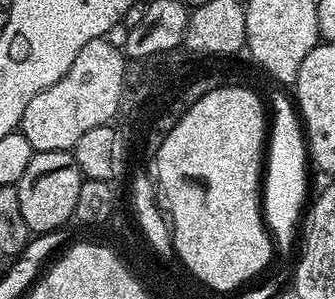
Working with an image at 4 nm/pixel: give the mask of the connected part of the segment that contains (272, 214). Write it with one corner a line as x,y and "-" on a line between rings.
279,94
276,96
275,99
272,100
272,102
269,102
269,106
270,106
270,109
271,109
271,106
273,109
275,109
275,118
273,114
273,121
270,123
270,126
269,126
269,149
266,151
266,154
265,154
265,181
262,183
262,186
261,186
261,209
263,212
264,219
267,223
267,229
273,235
274,241
278,243
278,245
280,242
281,245
287,246
290,244
291,241
294,240
294,238
296,241
297,227
300,225
301,215
304,213
305,203
308,201
308,198
307,198
307,166
309,170
309,151
307,148
307,143
305,141
305,131
301,125
301,119
297,113
296,107
293,105
292,99
288,97
288,95
286,98
285,95

